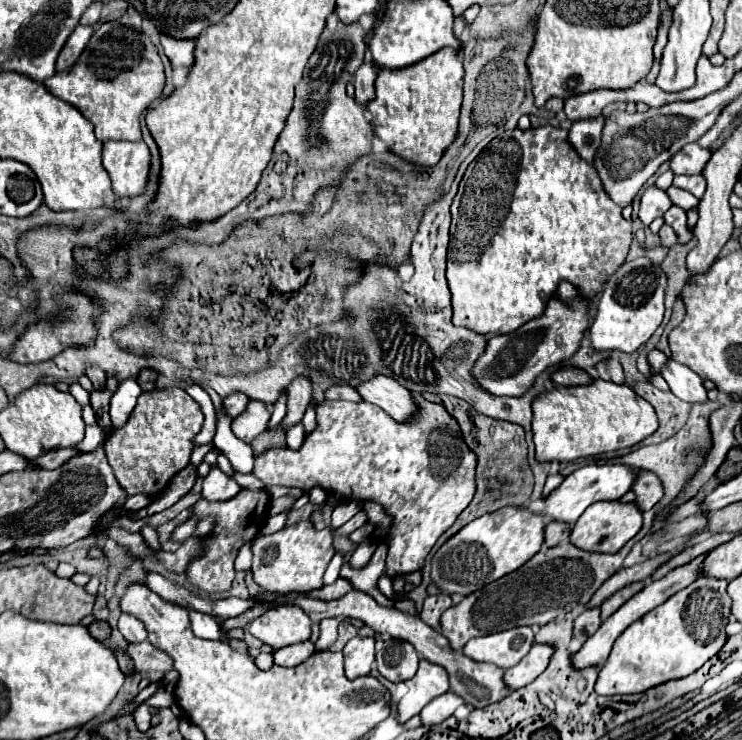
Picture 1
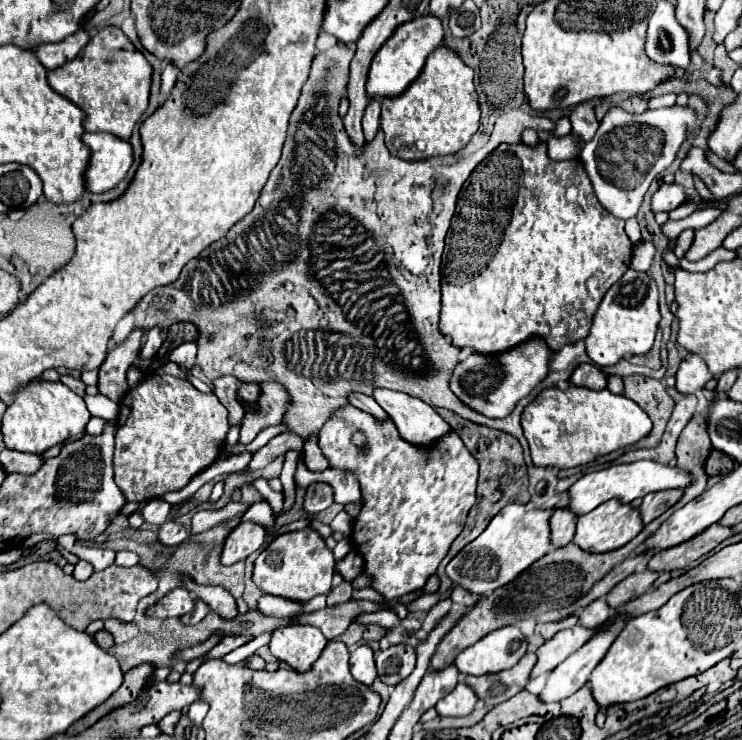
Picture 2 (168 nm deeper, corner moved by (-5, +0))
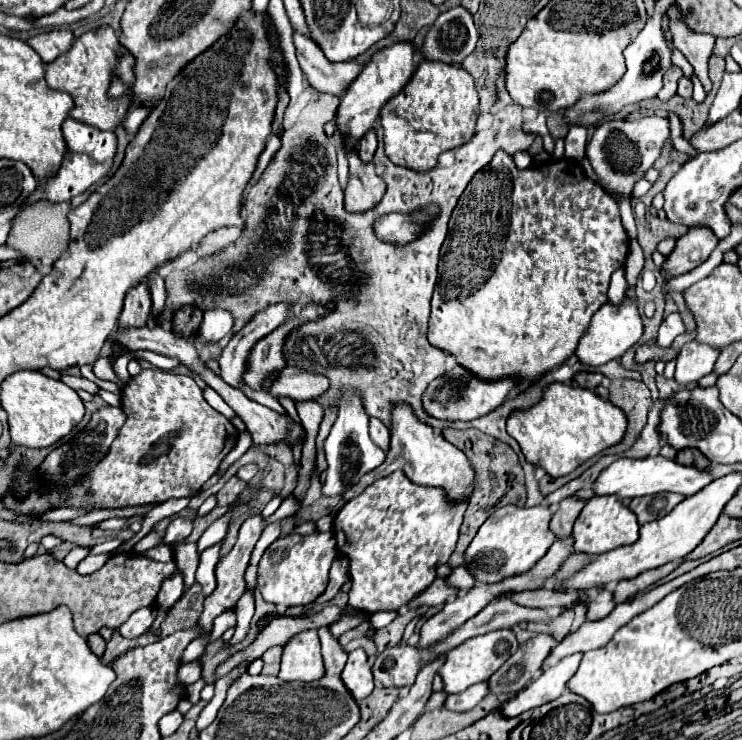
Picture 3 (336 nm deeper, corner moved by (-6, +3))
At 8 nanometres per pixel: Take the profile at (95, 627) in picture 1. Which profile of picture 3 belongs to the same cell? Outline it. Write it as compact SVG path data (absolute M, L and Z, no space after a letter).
M92 634L92 636L88 636L88 638L86 638L86 642L88 642L88 648L90 648L98 658L104 654L106 642L104 642L104 638L102 638L100 634Z

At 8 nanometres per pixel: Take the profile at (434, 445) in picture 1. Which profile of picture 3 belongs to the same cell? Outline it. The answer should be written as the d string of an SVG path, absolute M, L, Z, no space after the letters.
M401 470L370 484L356 498L344 504L334 518L334 538L338 554L348 560L348 574L352 588L348 592L348 606L374 614L398 612L424 592L436 578L436 568L446 564L458 542L458 530L468 504L450 504L440 488L426 488L410 482Z

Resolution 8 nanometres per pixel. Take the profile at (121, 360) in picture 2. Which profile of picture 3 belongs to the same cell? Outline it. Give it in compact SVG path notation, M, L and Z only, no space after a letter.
M148 282L136 284L136 288L132 288L132 292L128 292L128 296L124 298L124 308L118 324L122 328L140 328L148 322L150 308L152 308L152 300L150 300Z

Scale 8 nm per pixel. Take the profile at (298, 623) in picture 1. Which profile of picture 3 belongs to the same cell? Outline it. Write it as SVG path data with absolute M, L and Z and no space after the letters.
M304 630L294 636L282 654L282 664L278 678L292 682L312 682L324 676L324 664L320 656L320 638L316 630Z

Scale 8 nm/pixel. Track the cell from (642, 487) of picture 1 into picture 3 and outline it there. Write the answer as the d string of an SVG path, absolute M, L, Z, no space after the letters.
M656 494L656 496L642 496L642 498L634 498L628 508L636 514L638 524L646 524L652 520L658 520L666 514L670 514L674 510L676 504L680 504L684 500L684 496L680 494Z

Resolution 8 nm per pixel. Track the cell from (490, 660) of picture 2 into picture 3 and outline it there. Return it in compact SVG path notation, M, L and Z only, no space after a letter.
M494 630L494 632L466 640L464 644L446 652L446 660L440 666L438 674L442 676L444 692L458 694L458 692L464 692L472 684L488 680L516 650L518 650L518 642L516 642L516 636L512 630Z

